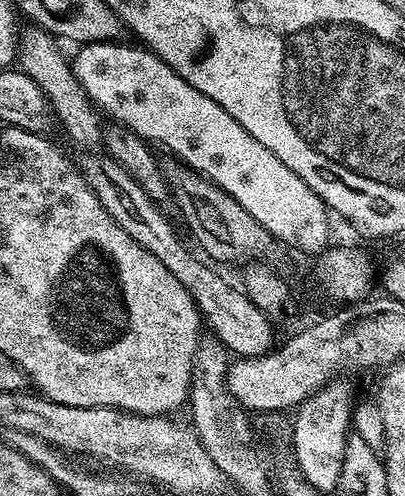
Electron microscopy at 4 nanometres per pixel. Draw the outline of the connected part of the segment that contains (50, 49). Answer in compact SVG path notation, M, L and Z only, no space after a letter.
M41 28L23 29L18 39L17 65L40 86L44 96L50 101L57 121L66 129L66 134L78 146L102 146L103 121L96 107L86 95L86 89L76 80L69 57L62 55L59 43L53 34Z

